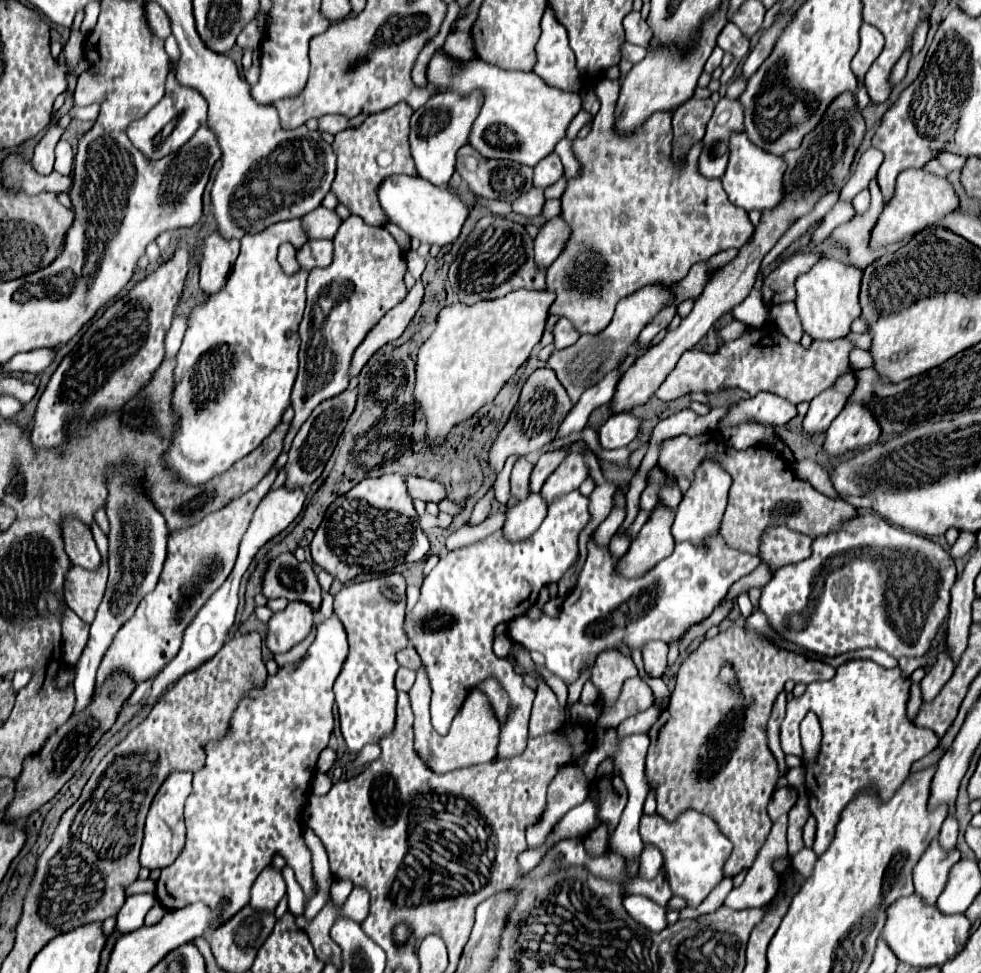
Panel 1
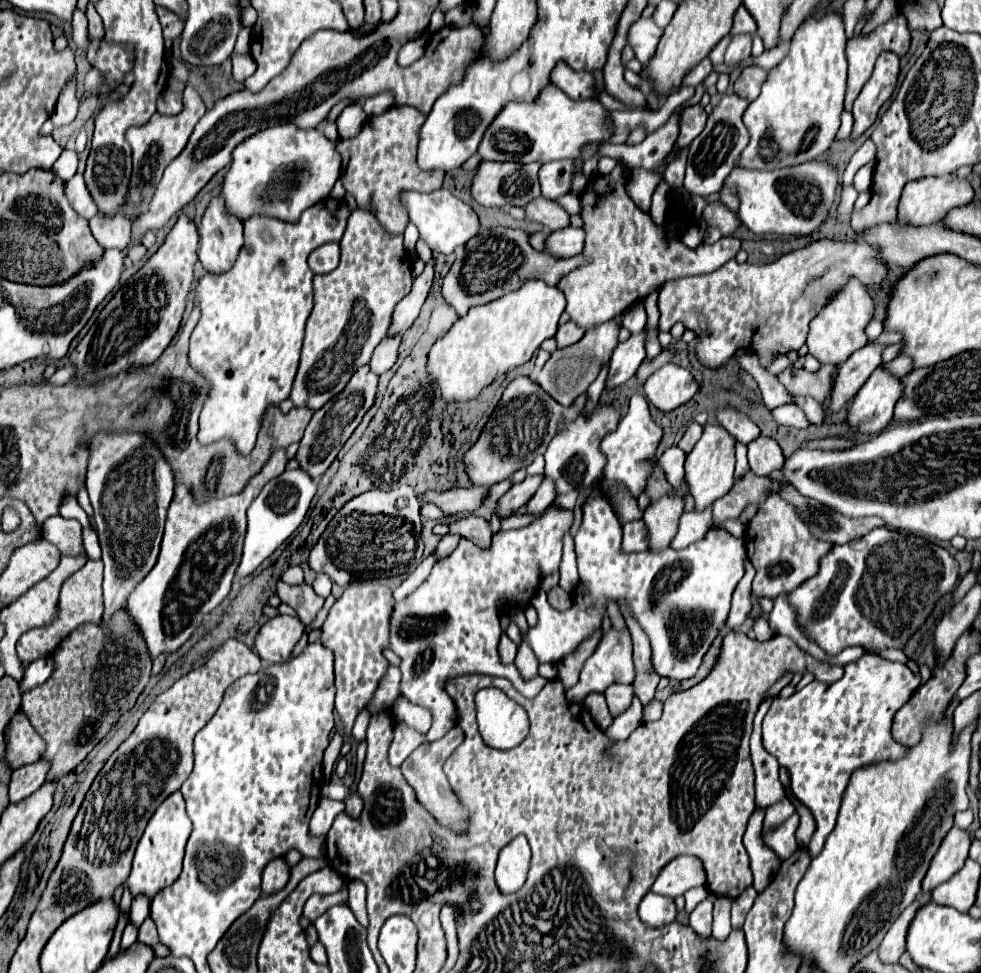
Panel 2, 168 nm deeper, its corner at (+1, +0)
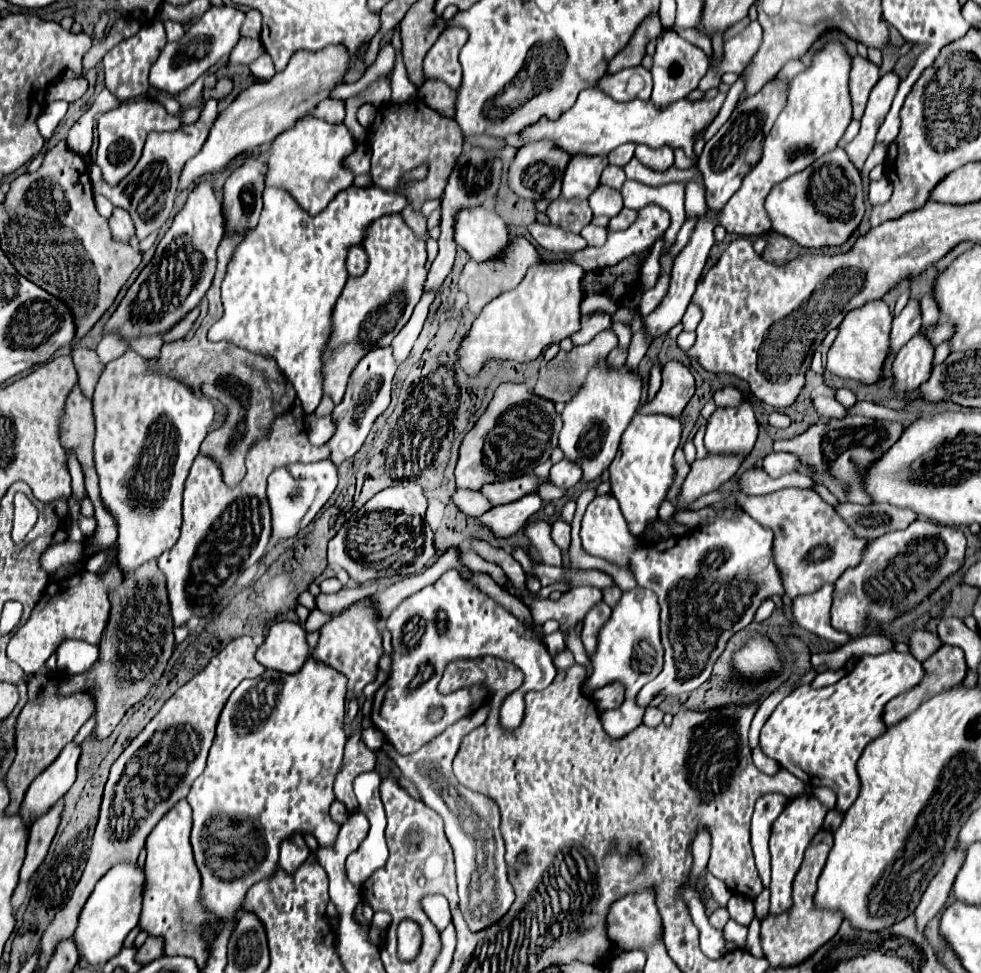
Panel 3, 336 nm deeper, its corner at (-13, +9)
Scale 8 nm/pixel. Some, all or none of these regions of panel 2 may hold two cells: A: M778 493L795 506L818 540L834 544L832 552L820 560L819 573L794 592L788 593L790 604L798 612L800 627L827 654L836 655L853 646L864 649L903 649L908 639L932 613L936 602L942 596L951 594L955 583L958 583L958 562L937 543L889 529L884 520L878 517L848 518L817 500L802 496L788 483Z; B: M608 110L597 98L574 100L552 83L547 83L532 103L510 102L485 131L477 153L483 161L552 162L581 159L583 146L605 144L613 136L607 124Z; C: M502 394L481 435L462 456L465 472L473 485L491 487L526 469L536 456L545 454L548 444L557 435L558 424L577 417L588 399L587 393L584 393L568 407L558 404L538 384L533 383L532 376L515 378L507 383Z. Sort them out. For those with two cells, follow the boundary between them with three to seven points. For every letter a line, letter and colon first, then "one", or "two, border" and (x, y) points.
A: two, border (885, 527), (874, 527), (861, 537), (852, 539), (844, 544), (834, 545)
B: one
C: one

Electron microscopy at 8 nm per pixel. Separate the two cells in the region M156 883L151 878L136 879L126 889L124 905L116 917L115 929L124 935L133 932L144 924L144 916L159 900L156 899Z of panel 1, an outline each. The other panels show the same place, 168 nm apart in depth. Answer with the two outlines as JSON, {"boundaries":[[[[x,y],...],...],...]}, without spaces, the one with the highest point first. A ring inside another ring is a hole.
{"boundaries":[[[[149,877],[145,880],[138,878],[134,882],[132,882],[132,884],[130,884],[130,886],[128,886],[128,888],[126,889],[126,898],[128,898],[128,896],[132,896],[132,894],[155,892],[156,883],[157,881],[154,881]]],[[[155,892],[137,893],[128,896],[124,905],[116,917],[115,929],[124,935],[133,932],[144,924],[144,916],[152,909],[159,900],[156,899]]]]}

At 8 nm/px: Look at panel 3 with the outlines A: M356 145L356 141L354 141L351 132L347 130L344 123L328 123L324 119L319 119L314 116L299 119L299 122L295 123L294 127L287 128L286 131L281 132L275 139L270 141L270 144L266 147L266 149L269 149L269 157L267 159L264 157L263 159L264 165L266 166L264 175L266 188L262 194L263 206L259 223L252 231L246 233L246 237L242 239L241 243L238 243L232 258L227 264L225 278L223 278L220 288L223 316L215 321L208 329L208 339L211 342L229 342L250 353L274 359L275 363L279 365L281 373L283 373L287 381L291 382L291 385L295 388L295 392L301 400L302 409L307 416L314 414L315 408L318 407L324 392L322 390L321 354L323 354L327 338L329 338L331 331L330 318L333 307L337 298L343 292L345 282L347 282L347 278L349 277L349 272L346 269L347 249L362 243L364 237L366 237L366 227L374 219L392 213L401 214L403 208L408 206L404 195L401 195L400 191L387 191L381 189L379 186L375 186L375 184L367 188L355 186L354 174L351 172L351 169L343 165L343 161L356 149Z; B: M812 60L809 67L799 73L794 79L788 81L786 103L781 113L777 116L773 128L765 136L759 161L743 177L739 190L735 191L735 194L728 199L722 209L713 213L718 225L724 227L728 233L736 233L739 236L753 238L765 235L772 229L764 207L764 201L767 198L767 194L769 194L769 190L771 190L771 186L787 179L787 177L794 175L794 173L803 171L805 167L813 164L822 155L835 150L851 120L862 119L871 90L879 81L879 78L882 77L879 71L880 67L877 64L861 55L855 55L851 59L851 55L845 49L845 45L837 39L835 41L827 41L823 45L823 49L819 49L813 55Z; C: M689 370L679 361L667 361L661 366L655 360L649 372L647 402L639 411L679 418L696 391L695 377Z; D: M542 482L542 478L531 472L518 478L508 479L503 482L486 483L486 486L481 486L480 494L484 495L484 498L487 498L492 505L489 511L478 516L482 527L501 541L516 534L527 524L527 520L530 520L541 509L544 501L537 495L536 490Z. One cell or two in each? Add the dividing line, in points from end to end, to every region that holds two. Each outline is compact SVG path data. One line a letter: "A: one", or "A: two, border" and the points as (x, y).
A: two, border (354, 184), (340, 191), (314, 215), (308, 214), (282, 187), (266, 187)
B: two, border (852, 59), (848, 81), (852, 118)
C: two, border (662, 366), (660, 386), (653, 397), (647, 401)
D: two, border (536, 493), (524, 494), (511, 502), (492, 506)

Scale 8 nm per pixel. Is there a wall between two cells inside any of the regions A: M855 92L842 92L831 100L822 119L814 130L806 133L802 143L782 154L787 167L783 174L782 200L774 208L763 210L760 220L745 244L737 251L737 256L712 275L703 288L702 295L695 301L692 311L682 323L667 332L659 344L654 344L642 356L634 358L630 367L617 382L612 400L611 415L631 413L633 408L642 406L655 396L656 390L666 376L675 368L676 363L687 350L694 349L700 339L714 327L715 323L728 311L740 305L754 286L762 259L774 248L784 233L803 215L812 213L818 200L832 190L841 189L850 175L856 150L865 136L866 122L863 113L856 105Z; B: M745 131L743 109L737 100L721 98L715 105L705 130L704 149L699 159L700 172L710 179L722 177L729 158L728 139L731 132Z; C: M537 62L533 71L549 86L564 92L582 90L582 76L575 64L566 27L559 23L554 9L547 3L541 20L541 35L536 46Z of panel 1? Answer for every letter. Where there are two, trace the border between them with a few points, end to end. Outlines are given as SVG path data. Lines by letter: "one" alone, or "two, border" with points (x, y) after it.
A: one
B: one
C: one

